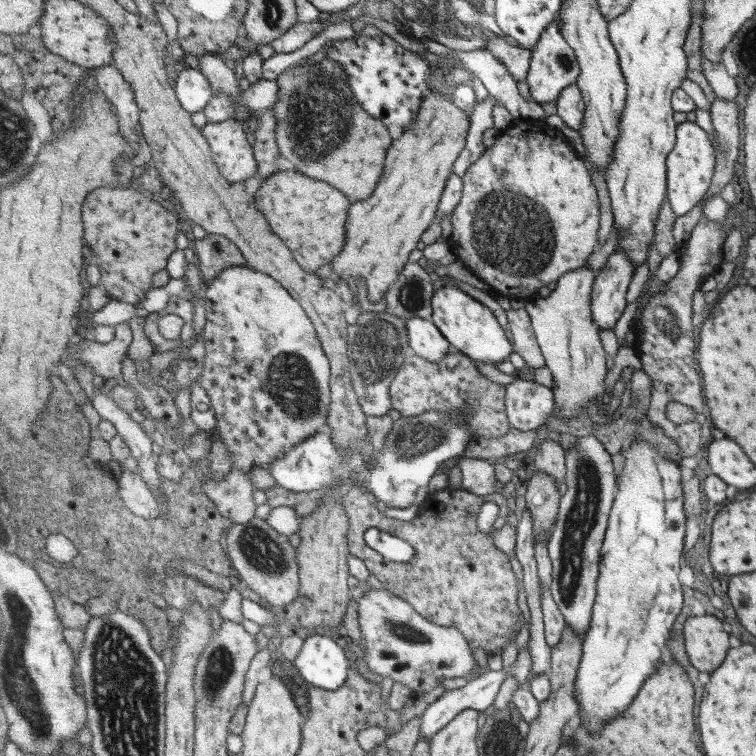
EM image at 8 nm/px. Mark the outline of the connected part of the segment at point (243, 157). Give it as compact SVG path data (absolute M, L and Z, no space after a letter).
M231 118L225 122L207 122L201 128L201 134L211 148L219 172L229 182L241 182L259 170L254 145L249 144L247 132L241 121Z

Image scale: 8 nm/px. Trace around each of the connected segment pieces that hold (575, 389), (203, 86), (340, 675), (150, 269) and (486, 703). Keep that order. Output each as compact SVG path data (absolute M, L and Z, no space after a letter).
M585 265L580 269L569 271L556 282L556 287L547 297L535 297L533 300L528 300L525 306L532 318L538 343L546 356L546 366L551 370L556 407L561 410L561 420L565 422L581 416L585 412L585 406L593 398L601 397L601 394L605 392L607 369L611 365L610 358L603 348L601 336L599 336L600 328L593 318L592 297L598 273L599 271L592 270Z
M191 67L179 73L176 90L183 108L193 114L203 111L214 96L209 79L199 69Z
M313 633L305 638L304 645L294 663L310 686L337 690L348 681L351 657L345 642L335 635L329 637Z
M106 187L88 194L84 202L83 217L86 233L84 239L100 259L102 284L117 300L132 305L145 302L147 292L155 286L153 282L155 274L168 267L169 257L177 250L177 242L175 242L177 232L185 229L178 215L163 208L159 202L153 200L153 196L137 189Z
M488 670L482 675L468 680L467 684L452 690L445 690L436 700L427 707L427 711L423 712L420 718L419 734L420 738L430 738L435 736L440 730L443 730L453 719L461 712L468 709L484 711L495 702L495 696L499 694L499 690L503 686L505 679L508 678L508 672Z

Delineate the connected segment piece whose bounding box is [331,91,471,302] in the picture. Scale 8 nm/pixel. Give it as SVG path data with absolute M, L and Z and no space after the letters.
M431 91L422 101L421 110L414 126L392 142L386 157L384 176L381 177L375 192L368 199L357 201L351 206L348 220L348 238L341 256L331 262L332 272L340 279L349 280L351 276L363 277L367 286L367 299L377 302L385 297L391 285L405 270L411 252L419 248L423 232L436 221L442 194L448 185L449 177L460 154L465 151L471 128L469 116L461 110L462 105L452 97Z

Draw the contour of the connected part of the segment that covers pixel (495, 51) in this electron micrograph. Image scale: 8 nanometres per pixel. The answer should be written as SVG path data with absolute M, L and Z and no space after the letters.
M485 33L484 49L500 60L511 77L517 82L526 82L530 71L533 49L523 48L505 36L493 36Z

